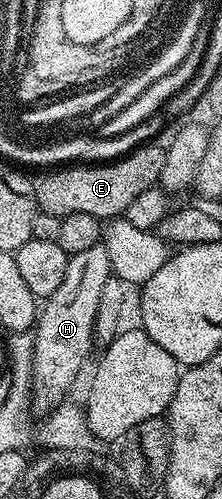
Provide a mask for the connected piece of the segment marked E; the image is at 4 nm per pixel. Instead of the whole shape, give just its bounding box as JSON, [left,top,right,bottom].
[35,142,166,222]

